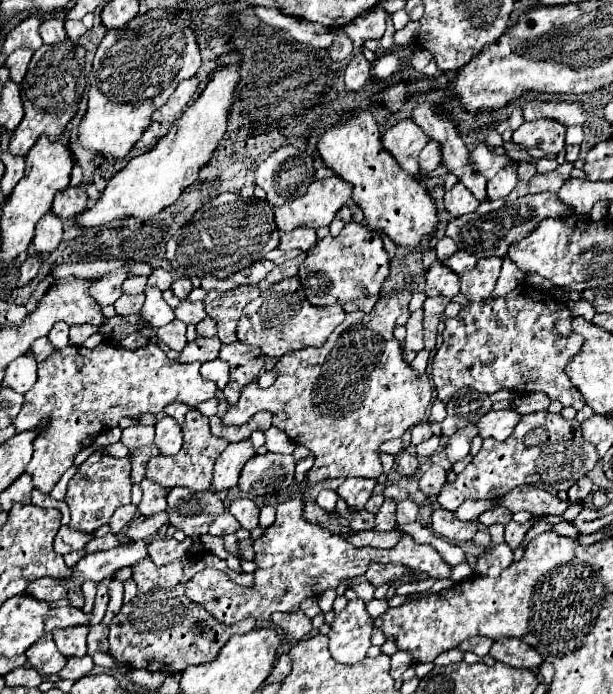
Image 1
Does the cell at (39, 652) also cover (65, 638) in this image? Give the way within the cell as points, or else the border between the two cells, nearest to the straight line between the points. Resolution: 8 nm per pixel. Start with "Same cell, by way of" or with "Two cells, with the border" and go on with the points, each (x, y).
Two cells, with the border (51, 633), (58, 651), (67, 658)

